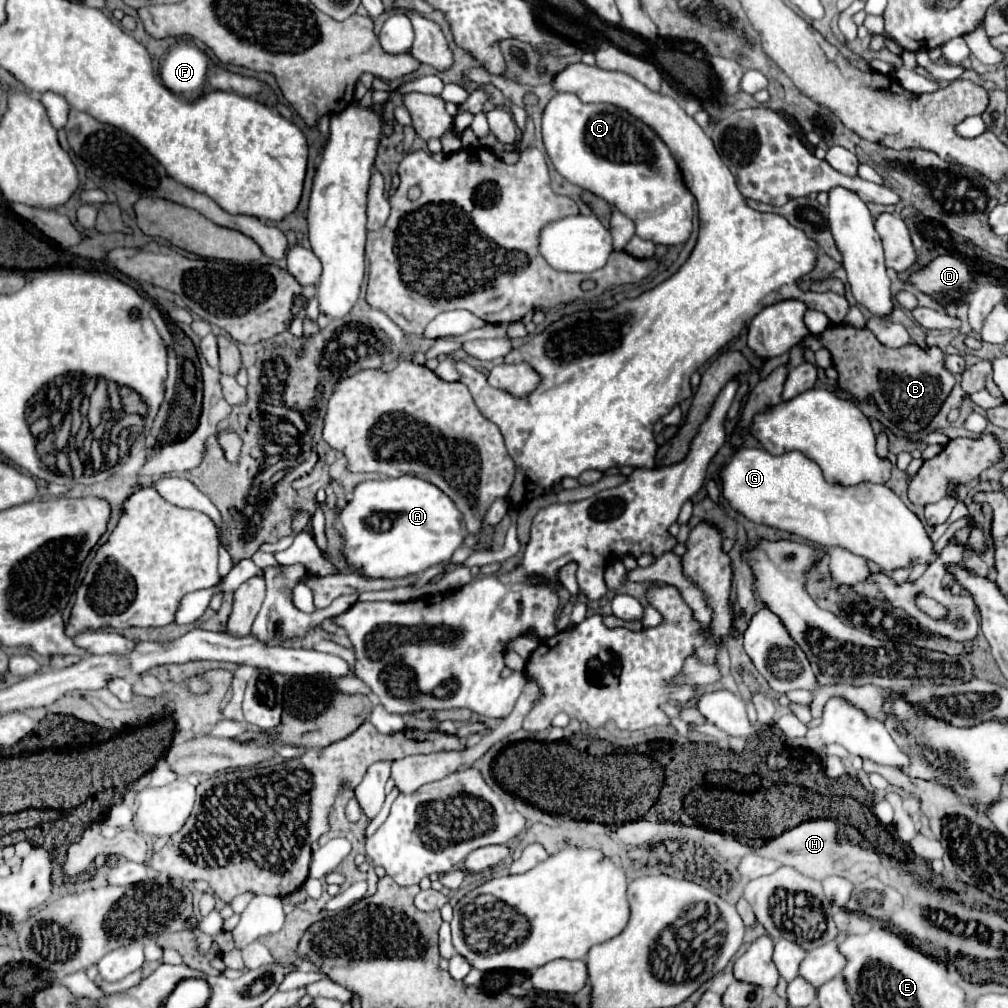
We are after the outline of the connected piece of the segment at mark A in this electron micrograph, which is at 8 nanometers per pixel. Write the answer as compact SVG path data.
M413 475L359 483L355 487L353 501L349 501L339 515L339 525L343 533L341 537L345 541L349 567L361 569L363 575L373 579L399 579L423 573L425 569L439 563L449 563L451 555L463 545L467 535L465 519L457 505L433 483Z

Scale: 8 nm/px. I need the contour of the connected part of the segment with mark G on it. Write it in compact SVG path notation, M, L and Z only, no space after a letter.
M757 447L739 449L721 467L719 481L729 505L751 523L787 531L823 547L843 547L877 563L881 571L919 563L929 565L939 557L925 523L889 487L875 483L855 487L827 483L817 463L799 451L769 455Z

